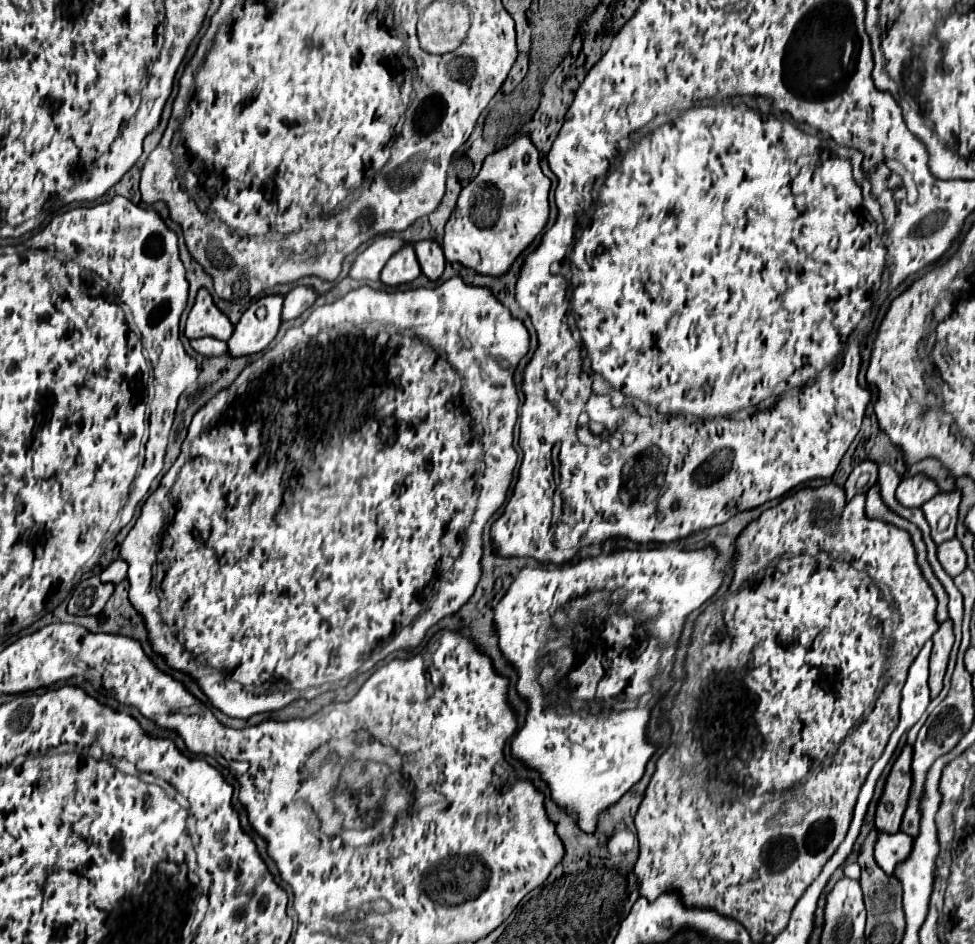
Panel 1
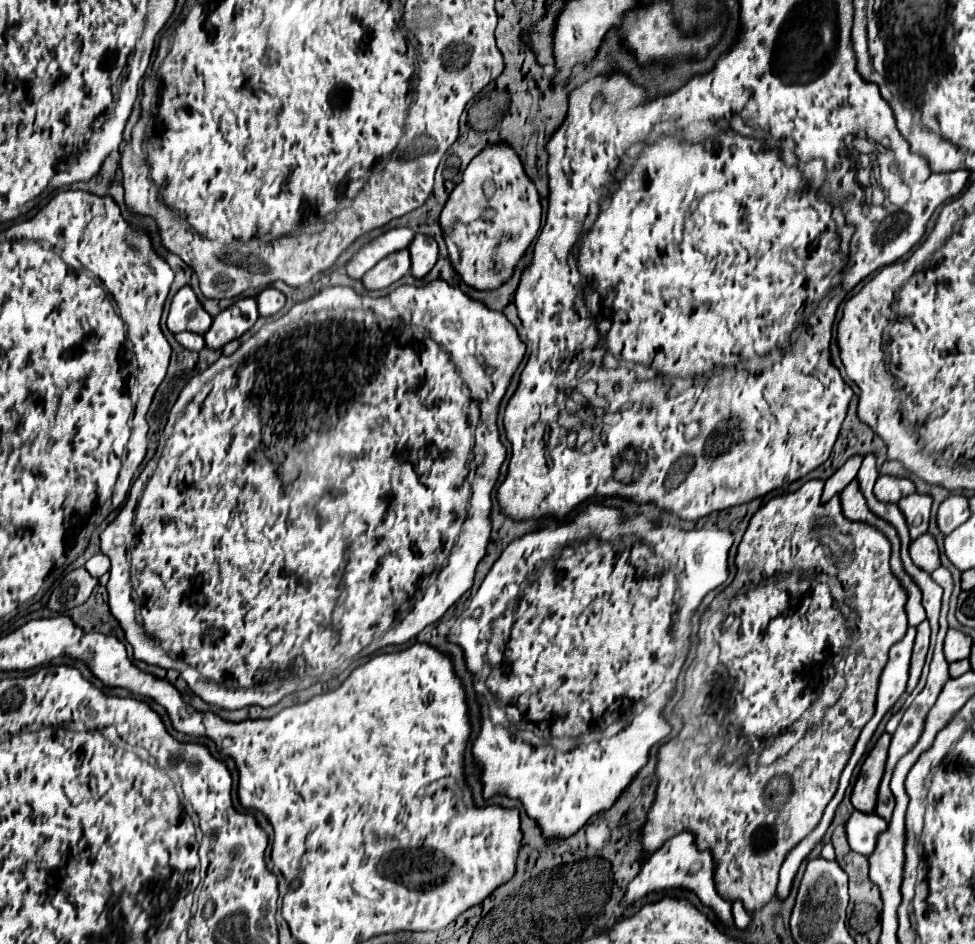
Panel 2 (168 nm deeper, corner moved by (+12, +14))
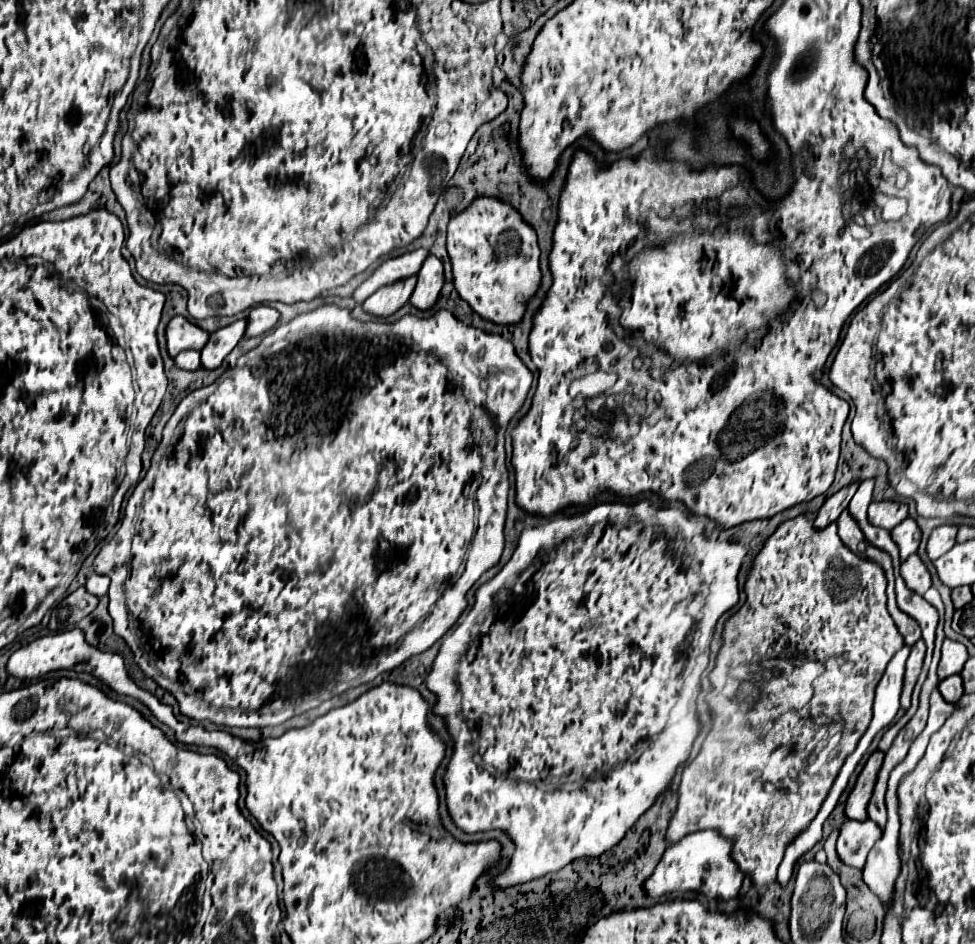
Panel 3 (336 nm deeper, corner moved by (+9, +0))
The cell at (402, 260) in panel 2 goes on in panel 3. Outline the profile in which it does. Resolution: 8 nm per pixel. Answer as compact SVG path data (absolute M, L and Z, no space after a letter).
M416 276L410 278L402 278L398 282L386 284L382 288L378 288L372 296L368 296L364 300L364 310L376 316L390 316L394 314L400 306L404 306L412 294L416 286Z

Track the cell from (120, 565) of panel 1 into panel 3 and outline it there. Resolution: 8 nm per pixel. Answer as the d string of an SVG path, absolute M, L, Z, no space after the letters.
M92 574L86 582L86 590L92 592L94 596L104 596L108 592L108 584L110 584L110 578L108 576L100 576L100 574Z

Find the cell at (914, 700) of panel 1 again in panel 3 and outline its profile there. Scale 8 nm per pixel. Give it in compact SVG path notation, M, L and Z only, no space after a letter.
M904 646L894 654L890 660L878 688L876 688L876 708L874 708L874 718L866 730L866 734L860 738L856 750L868 750L872 744L874 736L890 724L890 720L896 716L900 710L900 694L902 694L902 682L904 682L904 672L906 672L906 658L910 656L910 646Z

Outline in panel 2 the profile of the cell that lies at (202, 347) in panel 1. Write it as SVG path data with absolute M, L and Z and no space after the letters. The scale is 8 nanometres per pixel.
M181 332L181 334L175 334L175 340L183 346L183 348L187 348L187 350L201 350L201 348L205 348L205 340L203 340L203 336L201 334L193 334L193 332Z

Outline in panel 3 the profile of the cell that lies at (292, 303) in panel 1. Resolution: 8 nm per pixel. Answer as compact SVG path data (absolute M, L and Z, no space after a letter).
M256 306L250 316L248 316L248 328L246 328L246 336L260 336L266 334L268 330L272 330L278 324L280 312L272 306Z

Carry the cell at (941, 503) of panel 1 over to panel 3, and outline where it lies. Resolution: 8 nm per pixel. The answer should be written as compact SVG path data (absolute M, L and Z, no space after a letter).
M910 516L892 530L892 540L898 544L902 560L906 560L910 554L914 554L918 550L920 536L922 534L918 530L918 524Z

